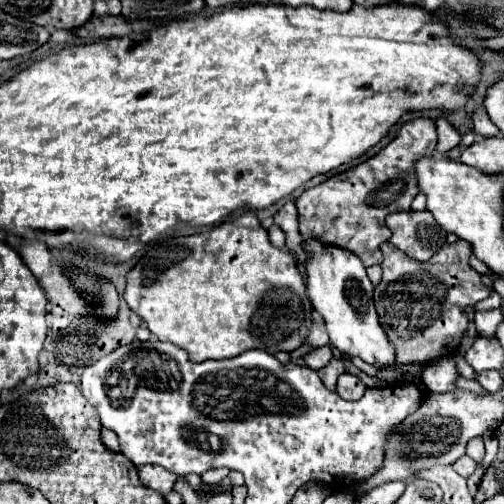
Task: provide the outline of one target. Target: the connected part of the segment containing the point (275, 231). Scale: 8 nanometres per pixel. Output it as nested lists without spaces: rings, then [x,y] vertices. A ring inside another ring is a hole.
[[[271,225],[267,231],[269,231],[269,241],[271,241],[275,247],[283,249],[283,247],[285,247],[285,233],[283,233],[283,229],[281,229],[279,225]]]

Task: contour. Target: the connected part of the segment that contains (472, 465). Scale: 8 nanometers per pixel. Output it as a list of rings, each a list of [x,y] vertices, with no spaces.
[[[463,455],[459,461],[455,461],[453,465],[451,465],[459,475],[463,475],[463,477],[469,477],[475,469],[477,469],[477,463],[471,459],[471,457],[467,457],[467,455]]]

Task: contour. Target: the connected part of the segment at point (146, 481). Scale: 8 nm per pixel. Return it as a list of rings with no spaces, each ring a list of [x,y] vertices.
[[[141,465],[139,467],[139,479],[145,487],[155,489],[157,493],[165,495],[173,489],[173,483],[175,483],[177,475],[169,473],[167,469],[163,469],[159,465]]]

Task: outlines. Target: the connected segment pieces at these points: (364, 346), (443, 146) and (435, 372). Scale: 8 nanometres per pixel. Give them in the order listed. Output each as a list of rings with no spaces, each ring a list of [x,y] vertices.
[[[319,237],[307,239],[301,243],[305,253],[305,281],[307,281],[307,297],[311,299],[315,311],[325,319],[325,327],[329,331],[331,345],[351,357],[361,357],[365,363],[383,367],[395,365],[393,347],[377,321],[375,305],[373,305],[373,283],[365,273],[363,261],[351,251],[339,249],[337,245],[325,245]]]
[[[437,117],[435,119],[435,125],[437,125],[437,133],[439,133],[439,145],[437,145],[437,151],[439,153],[445,153],[451,147],[459,145],[461,133],[445,117]]]
[[[443,357],[425,365],[423,383],[433,393],[453,391],[457,379],[459,379],[459,373],[457,373],[457,365],[453,357]]]

